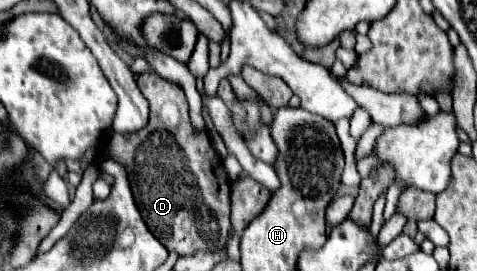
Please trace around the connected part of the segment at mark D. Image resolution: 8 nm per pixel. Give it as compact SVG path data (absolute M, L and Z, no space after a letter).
M156 73L138 75L138 87L150 101L150 121L136 133L114 133L108 147L114 157L128 173L128 181L136 199L136 205L146 221L148 229L170 249L182 255L192 255L198 249L220 249L226 243L230 231L230 179L224 171L220 155L212 149L210 135L206 129L198 131L188 115L186 95L180 85L162 79Z

